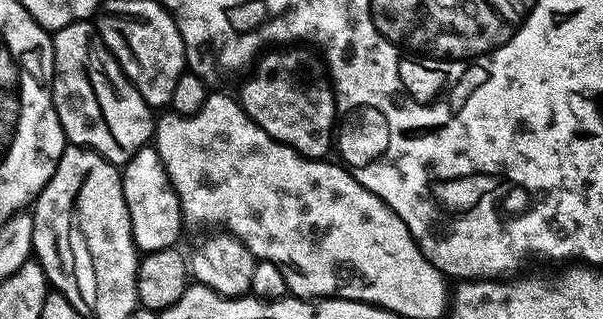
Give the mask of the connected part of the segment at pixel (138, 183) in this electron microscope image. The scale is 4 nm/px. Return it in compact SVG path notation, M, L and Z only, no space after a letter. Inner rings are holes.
M154 145L143 146L121 168L125 208L129 208L129 220L136 247L140 251L170 250L176 245L179 233L185 230L181 204L177 192L161 164L161 156Z

